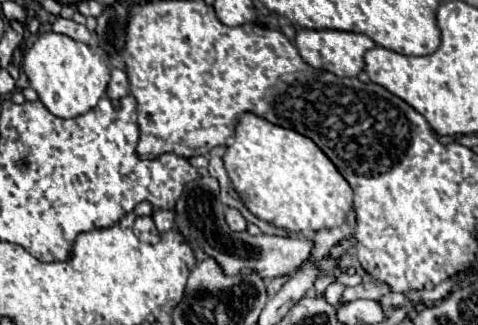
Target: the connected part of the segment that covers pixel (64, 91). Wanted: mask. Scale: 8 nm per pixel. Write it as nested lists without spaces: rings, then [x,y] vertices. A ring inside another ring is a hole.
[[[43,32],[25,52],[23,72],[27,74],[31,88],[39,94],[39,100],[59,118],[75,118],[91,110],[103,98],[109,82],[109,68],[101,56],[87,44],[55,32]]]

